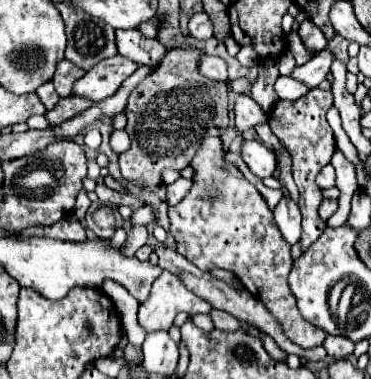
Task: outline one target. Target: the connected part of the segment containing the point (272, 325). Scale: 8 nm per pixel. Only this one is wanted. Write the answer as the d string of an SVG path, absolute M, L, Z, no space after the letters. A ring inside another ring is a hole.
M157 245L153 251L155 251L157 257L159 257L159 267L161 267L161 269L167 269L167 271L171 271L171 273L175 273L175 275L181 279L181 283L183 283L191 293L195 293L197 297L209 301L215 309L223 309L223 311L231 313L235 319L247 321L247 323L259 327L261 331L265 331L267 335L271 335L271 337L277 341L277 345L279 345L285 353L295 353L295 355L299 355L299 357L303 357L303 359L307 359L307 361L323 361L323 359L325 359L327 353L325 353L323 347L317 347L317 349L303 349L303 347L299 347L299 345L293 345L293 341L289 341L289 339L285 337L285 333L281 331L281 325L277 325L277 321L271 317L271 313L269 313L269 311L261 305L261 301L255 299L251 293L247 293L247 291L245 291L245 293L239 293L239 291L231 289L225 281L215 279L209 271L197 269L193 263L189 263L183 255L179 255L179 253L173 251L173 249L167 249L167 247L163 247L163 245Z

